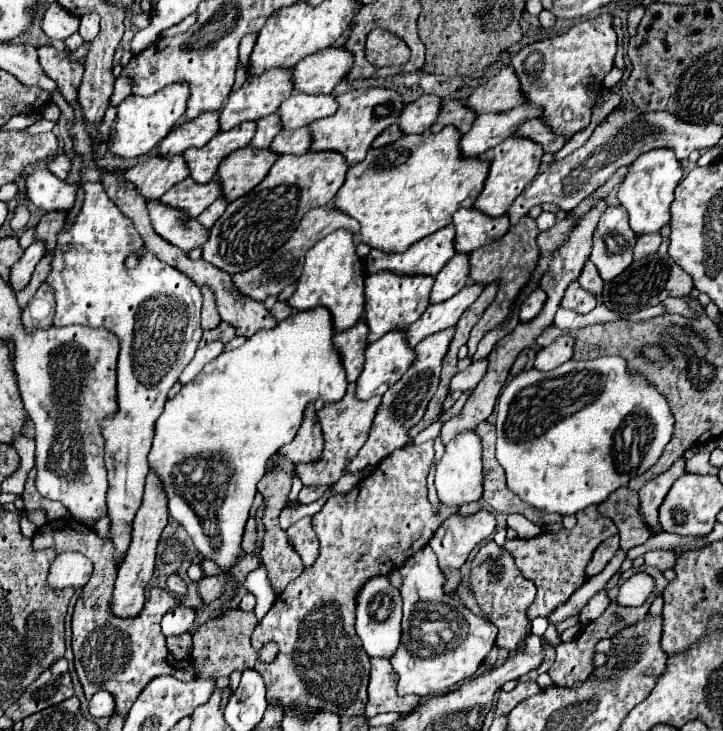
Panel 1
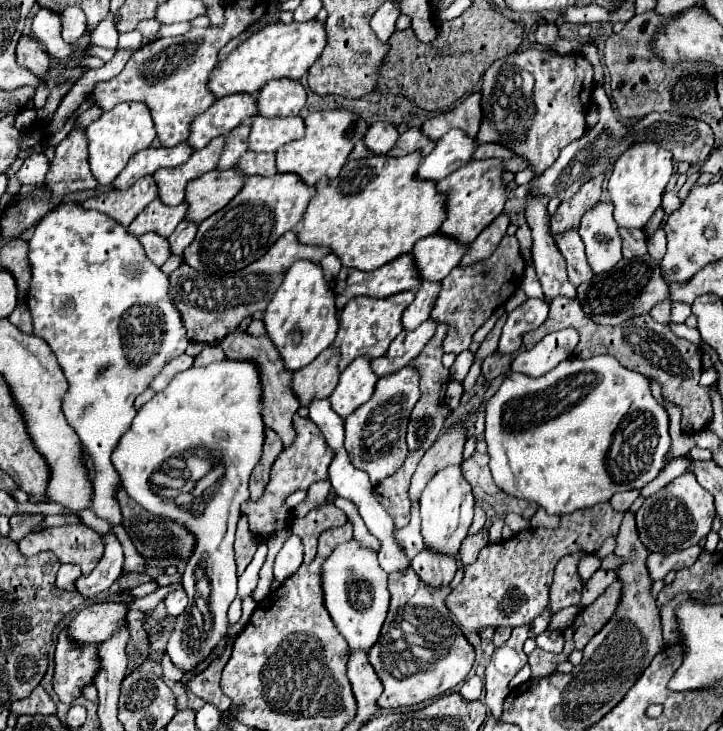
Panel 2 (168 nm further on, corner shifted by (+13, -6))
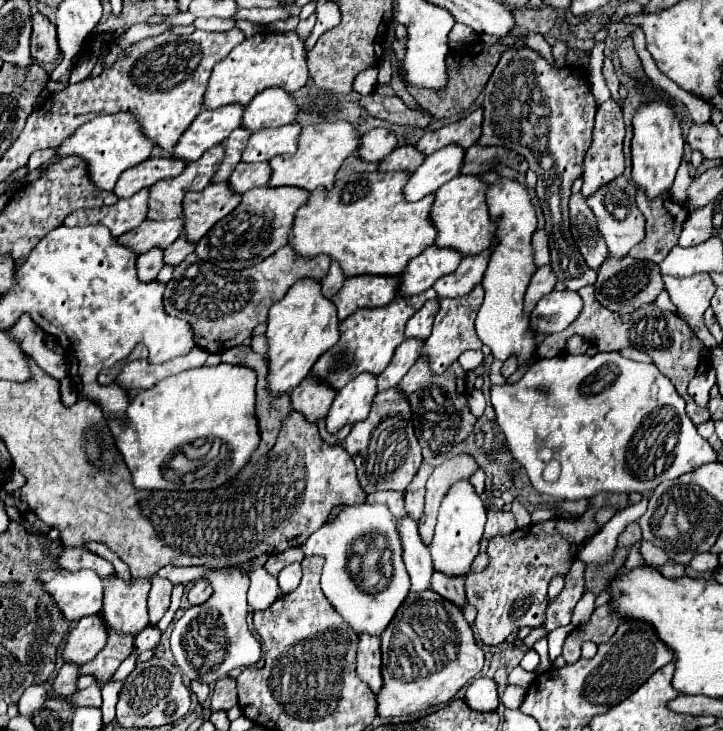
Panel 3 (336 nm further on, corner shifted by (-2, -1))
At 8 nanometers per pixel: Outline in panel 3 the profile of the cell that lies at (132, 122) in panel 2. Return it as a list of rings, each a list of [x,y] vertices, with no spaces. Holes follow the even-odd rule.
[[[121,112],[115,116],[97,116],[95,120],[79,126],[79,130],[75,130],[75,134],[71,134],[71,138],[65,138],[63,144],[57,148],[57,158],[75,154],[75,156],[87,160],[87,170],[89,170],[91,182],[101,190],[113,190],[119,176],[127,168],[145,162],[149,158],[151,150],[153,150],[153,144],[151,144],[151,140],[147,140],[141,134],[139,122],[131,114]]]

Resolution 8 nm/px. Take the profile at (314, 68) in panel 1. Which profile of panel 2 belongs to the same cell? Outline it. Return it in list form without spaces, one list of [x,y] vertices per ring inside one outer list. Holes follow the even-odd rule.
[[[276,79],[260,89],[258,113],[266,117],[298,115],[306,103],[306,97],[306,89],[300,81]]]

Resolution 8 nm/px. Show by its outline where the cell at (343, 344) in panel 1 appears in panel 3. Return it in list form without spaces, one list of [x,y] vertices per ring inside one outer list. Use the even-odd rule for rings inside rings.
[[[305,378],[293,392],[291,392],[291,408],[295,412],[301,412],[307,422],[317,422],[327,416],[331,402],[335,398],[335,390],[321,384],[319,380]]]

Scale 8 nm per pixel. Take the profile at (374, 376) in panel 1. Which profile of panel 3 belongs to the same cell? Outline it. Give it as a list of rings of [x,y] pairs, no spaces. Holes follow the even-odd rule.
[[[359,374],[345,388],[341,388],[331,404],[329,414],[325,416],[325,428],[329,434],[339,432],[343,426],[353,426],[359,420],[365,420],[371,402],[377,392],[377,378],[371,374]]]

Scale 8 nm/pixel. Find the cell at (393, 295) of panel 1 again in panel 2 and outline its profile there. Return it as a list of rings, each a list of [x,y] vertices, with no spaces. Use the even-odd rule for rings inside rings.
[[[402,291],[384,299],[372,299],[372,297],[356,297],[350,299],[348,305],[340,311],[340,329],[334,339],[334,345],[342,351],[340,371],[352,363],[356,357],[380,357],[386,353],[388,345],[402,333],[402,313],[406,307],[414,301],[414,291]]]

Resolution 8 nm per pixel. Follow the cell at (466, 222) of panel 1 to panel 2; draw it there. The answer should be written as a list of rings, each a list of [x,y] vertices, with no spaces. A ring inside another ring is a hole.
[[[434,233],[420,239],[414,245],[412,255],[422,279],[442,281],[460,263],[468,249],[468,243],[456,243],[456,239],[448,239],[448,235]]]

